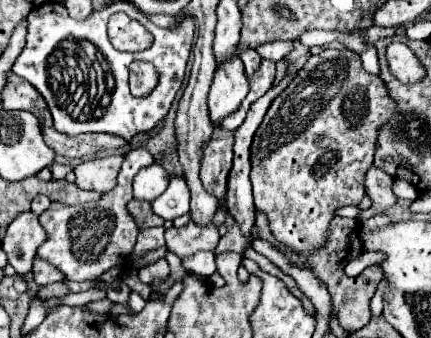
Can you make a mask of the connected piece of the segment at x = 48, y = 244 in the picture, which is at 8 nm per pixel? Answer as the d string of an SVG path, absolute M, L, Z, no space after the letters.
M118 177L116 187L102 193L92 205L50 203L50 207L40 215L40 225L46 229L48 239L38 247L38 257L60 269L70 281L94 279L106 269L122 265L132 251L138 227L134 225L134 217L128 213L128 201L120 199L120 189L128 189L124 177Z

